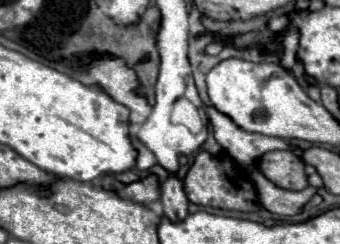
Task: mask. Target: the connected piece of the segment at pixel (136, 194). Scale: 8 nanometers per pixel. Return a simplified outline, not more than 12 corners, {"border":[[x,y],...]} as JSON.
{"border":[[147,176],[133,184],[119,184],[115,192],[139,204],[159,198],[159,182]]}

